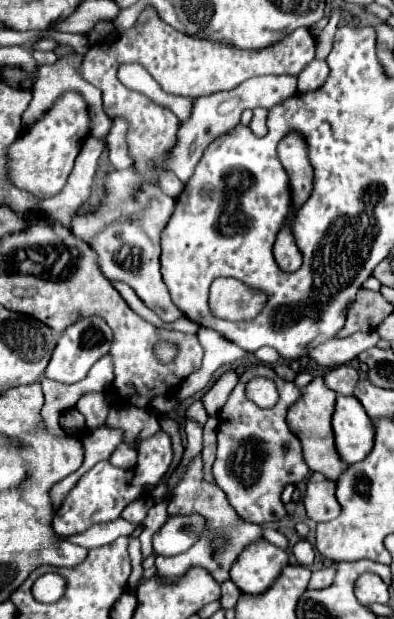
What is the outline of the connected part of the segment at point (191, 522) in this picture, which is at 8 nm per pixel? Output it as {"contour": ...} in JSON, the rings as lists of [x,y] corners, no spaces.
{"contour":[[[197,514],[169,516],[167,522],[153,534],[153,552],[161,556],[177,556],[197,540],[205,520]]]}

